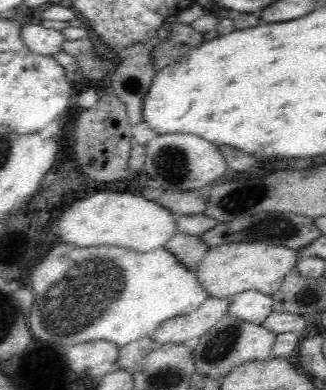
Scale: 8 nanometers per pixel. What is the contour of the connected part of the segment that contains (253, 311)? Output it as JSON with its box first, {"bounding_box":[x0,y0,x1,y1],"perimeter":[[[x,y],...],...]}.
{"bounding_box":[227,291,273,324],"perimeter":[[[261,291],[238,293],[232,297],[227,314],[248,323],[261,324],[273,311],[272,298]]]}

